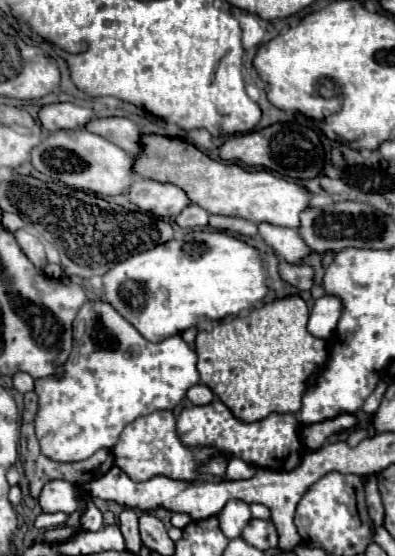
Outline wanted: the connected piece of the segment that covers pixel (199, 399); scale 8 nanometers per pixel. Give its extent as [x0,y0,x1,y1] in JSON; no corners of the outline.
[187,384,213,404]

